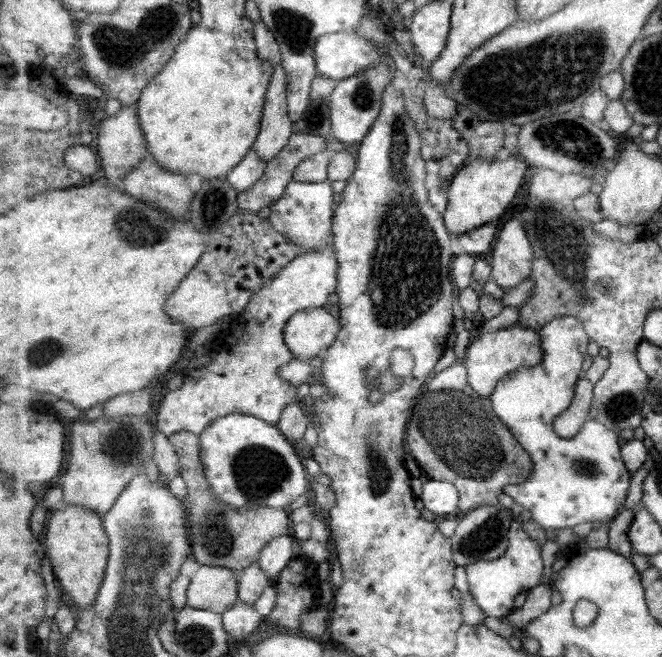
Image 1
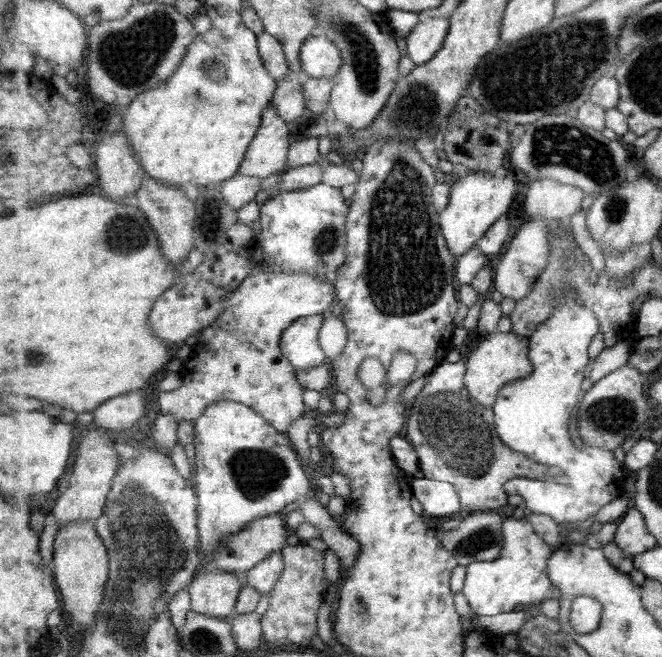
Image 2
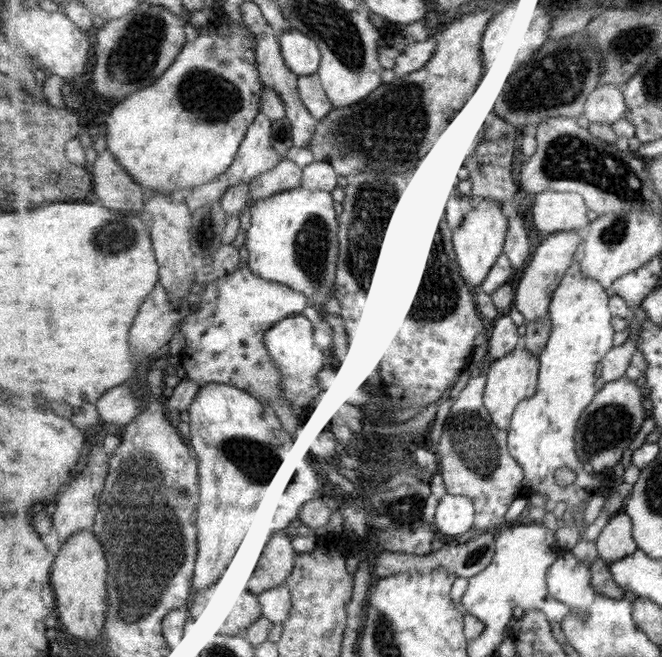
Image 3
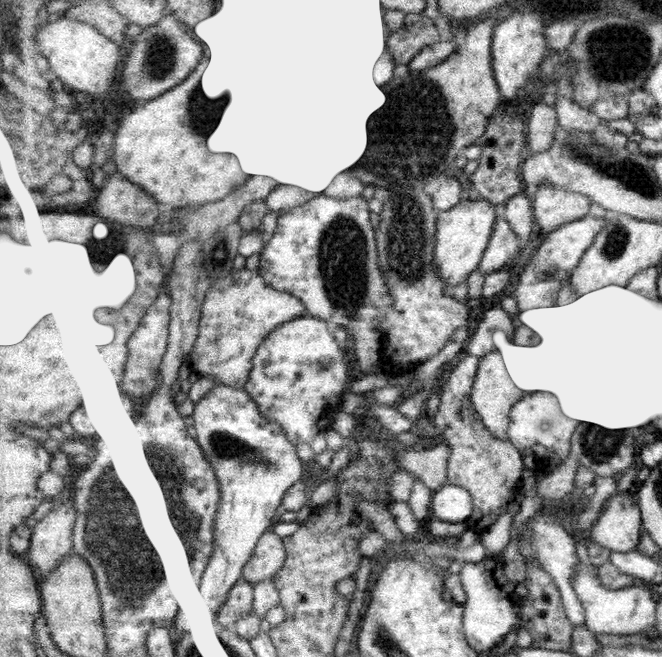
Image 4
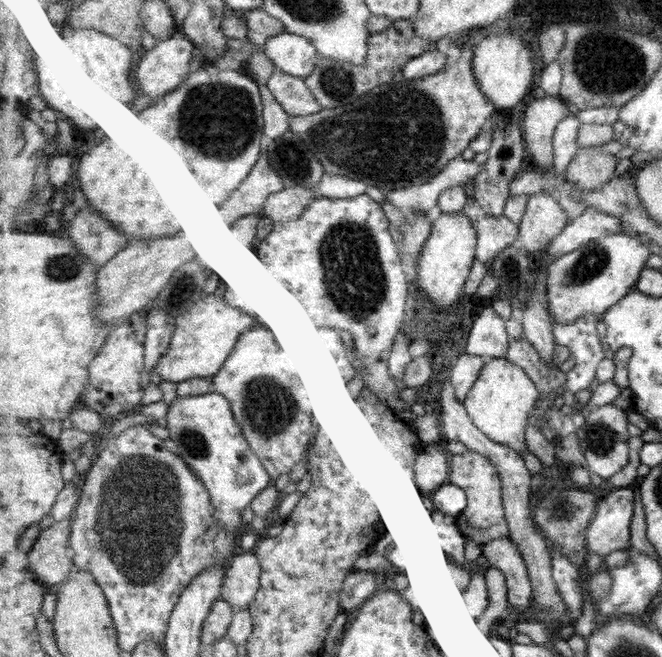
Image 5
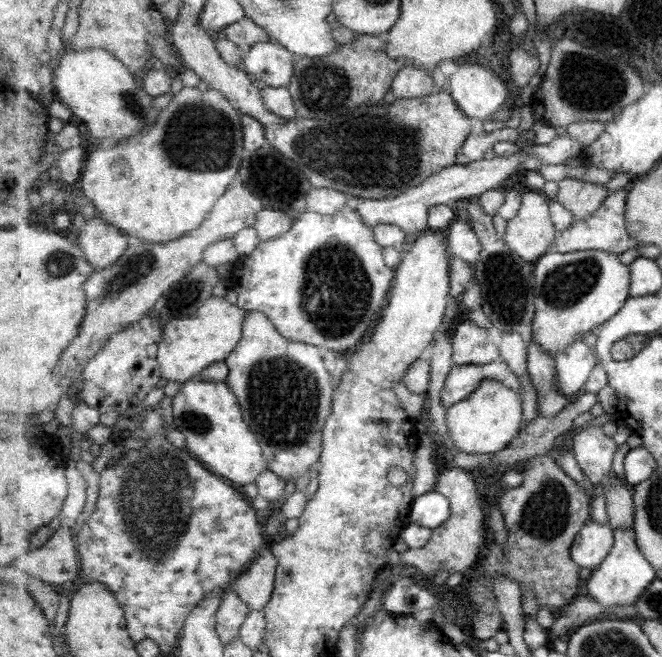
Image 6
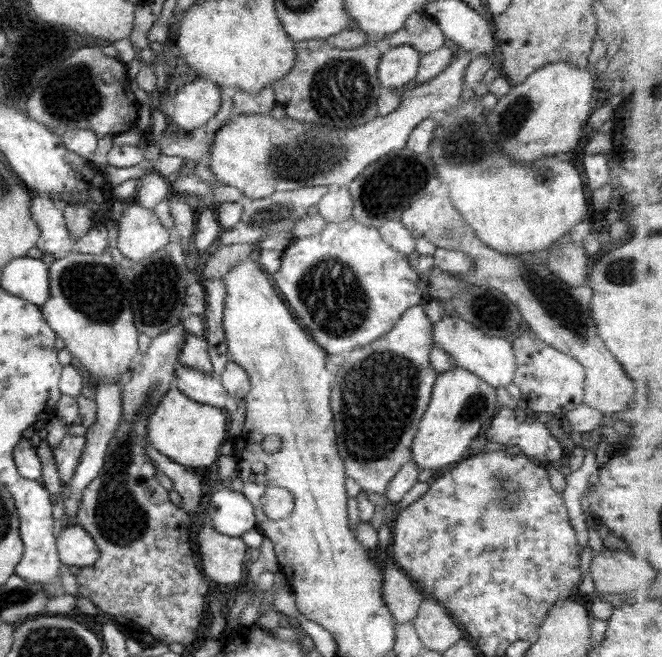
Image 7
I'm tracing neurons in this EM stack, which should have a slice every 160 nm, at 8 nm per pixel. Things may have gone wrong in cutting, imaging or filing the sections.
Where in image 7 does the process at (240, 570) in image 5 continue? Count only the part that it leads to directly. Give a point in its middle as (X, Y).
(401, 599)

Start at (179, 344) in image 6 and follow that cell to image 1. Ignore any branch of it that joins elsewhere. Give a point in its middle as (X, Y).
(248, 380)

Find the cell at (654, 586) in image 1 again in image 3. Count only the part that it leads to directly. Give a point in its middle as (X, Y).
(652, 618)

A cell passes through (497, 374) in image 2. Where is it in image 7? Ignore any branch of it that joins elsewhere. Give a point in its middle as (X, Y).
(188, 434)

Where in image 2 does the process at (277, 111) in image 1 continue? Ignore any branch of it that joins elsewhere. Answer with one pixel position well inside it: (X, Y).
(270, 153)

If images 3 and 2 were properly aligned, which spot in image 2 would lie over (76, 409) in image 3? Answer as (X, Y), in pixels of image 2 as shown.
(71, 418)

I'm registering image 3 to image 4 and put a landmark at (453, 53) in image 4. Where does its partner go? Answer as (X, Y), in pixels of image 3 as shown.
(429, 67)

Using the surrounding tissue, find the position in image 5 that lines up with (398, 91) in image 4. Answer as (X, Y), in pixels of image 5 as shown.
(397, 89)

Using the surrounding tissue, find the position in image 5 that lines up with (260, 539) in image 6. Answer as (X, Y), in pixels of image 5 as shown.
(245, 550)

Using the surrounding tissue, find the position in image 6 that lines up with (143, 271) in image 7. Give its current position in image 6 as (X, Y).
(518, 271)

